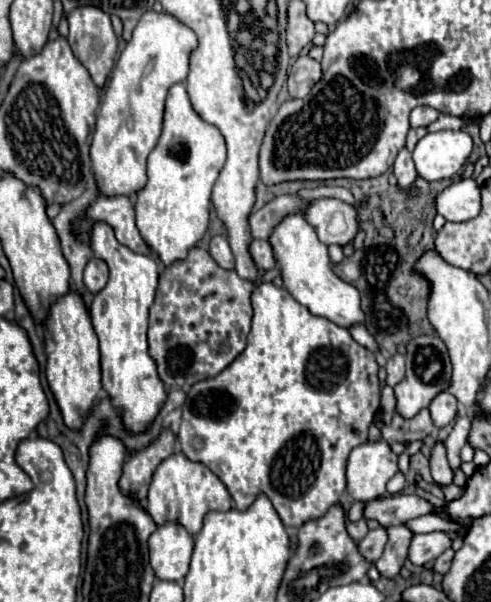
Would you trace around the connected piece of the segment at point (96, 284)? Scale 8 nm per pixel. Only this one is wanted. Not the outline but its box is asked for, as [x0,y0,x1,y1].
[83,258,109,294]

